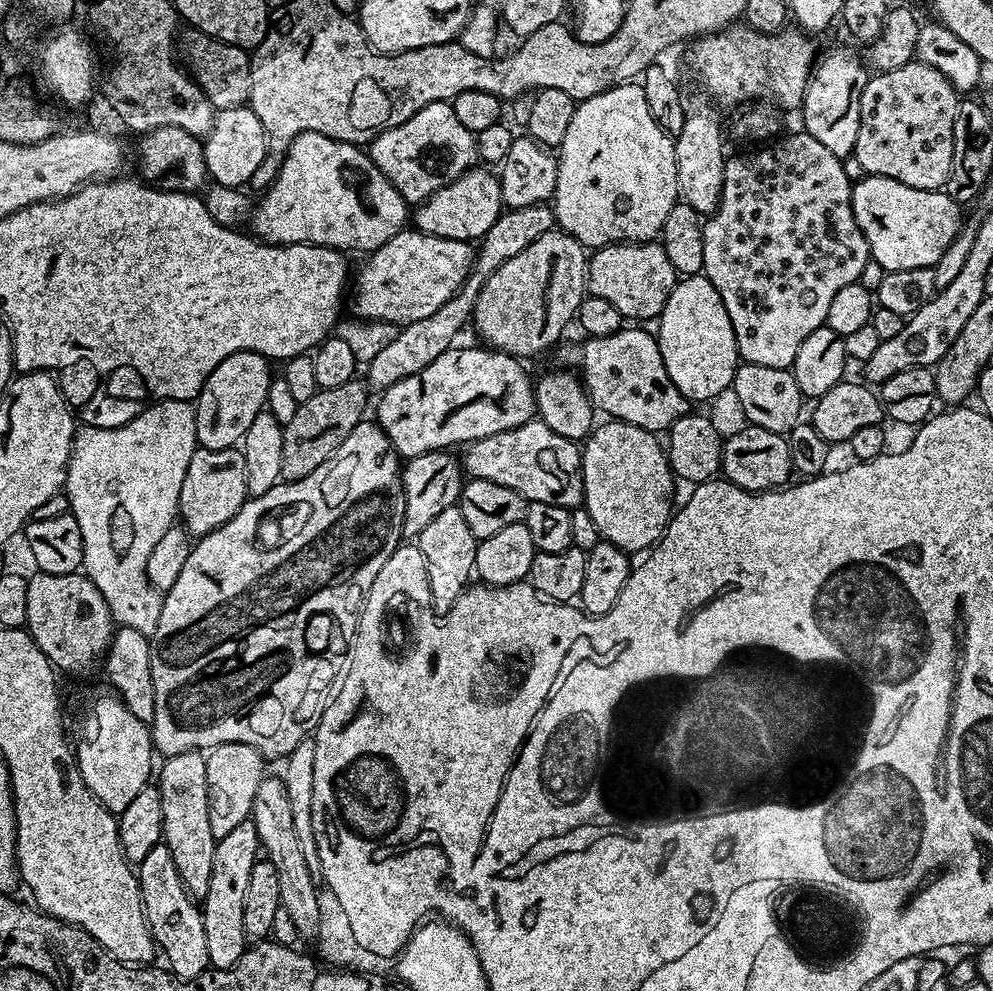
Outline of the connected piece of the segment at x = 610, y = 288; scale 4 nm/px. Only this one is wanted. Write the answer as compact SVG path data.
M659 242L608 244L605 248L595 249L588 257L587 291L598 298L606 298L606 302L614 302L616 309L632 322L655 321L677 283L678 274L674 266L670 266L670 258L666 258L666 250Z

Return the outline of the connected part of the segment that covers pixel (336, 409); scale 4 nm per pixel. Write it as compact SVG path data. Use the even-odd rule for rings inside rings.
M353 378L338 387L318 389L308 401L297 405L294 417L283 430L280 477L285 483L308 477L336 452L354 426L363 421L368 395L367 385Z

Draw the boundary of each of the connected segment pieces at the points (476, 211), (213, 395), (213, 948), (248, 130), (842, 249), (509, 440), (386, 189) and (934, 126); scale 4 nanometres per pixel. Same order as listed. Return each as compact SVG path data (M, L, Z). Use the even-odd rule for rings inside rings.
M473 166L457 180L442 186L415 205L414 228L415 231L434 234L438 238L479 242L498 222L505 208L499 175L487 167Z
M252 351L232 354L218 364L194 400L196 443L199 447L222 450L237 447L243 441L246 430L250 430L250 422L265 411L268 403L268 391L274 379L270 368L264 356Z
M250 818L216 842L210 886L202 901L203 926L206 928L206 946L210 955L208 961L215 968L231 968L248 947L243 929L243 903L250 870L259 850L257 828Z
M251 106L219 109L212 117L212 129L203 137L203 142L209 177L231 188L247 185L247 180L255 178L256 171L265 167L270 147L262 122L258 122L258 114L254 114Z
M797 130L793 136L781 135L771 142L765 143L757 152L744 152L741 156L729 155L724 162L724 177L722 178L722 198L718 202L716 211L704 220L704 233L702 234L702 262L703 275L710 282L714 282L714 290L722 294L722 306L726 306L726 314L730 314L730 326L734 326L736 351L739 359L745 364L758 366L774 366L775 368L791 369L794 358L798 354L798 346L802 346L804 339L814 330L825 327L830 314L830 302L834 294L842 290L842 286L857 283L870 259L868 243L854 218L852 209L853 183L846 178L843 159L835 157L826 150L818 139L803 130Z
M539 418L527 420L514 430L490 434L490 438L475 440L463 449L462 468L471 479L498 482L510 486L528 502L550 502L550 506L579 508L584 503L581 445L554 434Z
M303 132L287 145L284 163L275 176L272 189L265 194L261 204L259 201L250 221L251 231L265 244L313 244L336 248L345 254L367 254L386 246L390 238L409 227L409 201L402 198L400 191L382 170L378 170L371 155L361 145L335 140L326 134Z
M919 62L903 64L869 79L861 92L860 125L854 155L869 176L894 178L906 186L935 192L943 189L950 174L950 158L954 146L954 114L958 103L955 87L938 70Z

